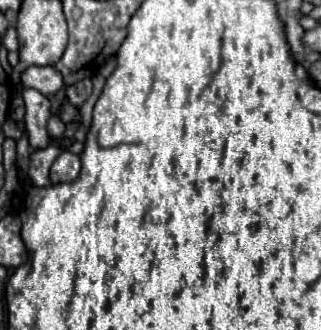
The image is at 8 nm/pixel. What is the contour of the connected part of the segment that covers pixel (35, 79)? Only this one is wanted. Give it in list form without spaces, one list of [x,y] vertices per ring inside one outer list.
[[[29,67],[21,75],[23,87],[33,87],[43,95],[55,95],[63,89],[63,75],[53,67]]]

